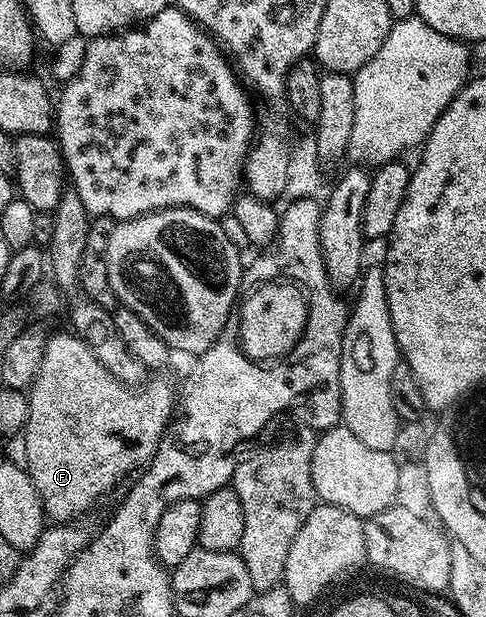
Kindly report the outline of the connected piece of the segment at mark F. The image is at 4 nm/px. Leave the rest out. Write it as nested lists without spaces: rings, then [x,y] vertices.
[[[75,333],[49,337],[38,376],[27,391],[30,416],[22,435],[23,465],[53,523],[68,524],[84,514],[107,490],[112,490],[131,470],[139,471],[156,455],[164,430],[172,418],[177,395],[164,382],[149,380],[137,387],[119,382],[90,352]]]

